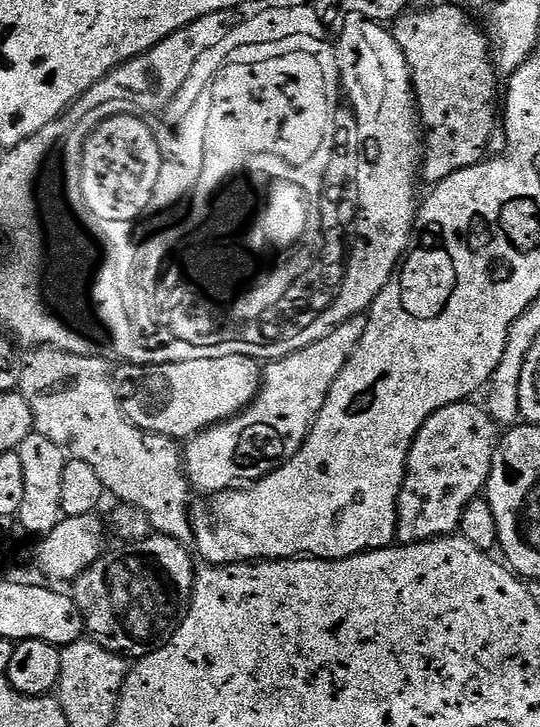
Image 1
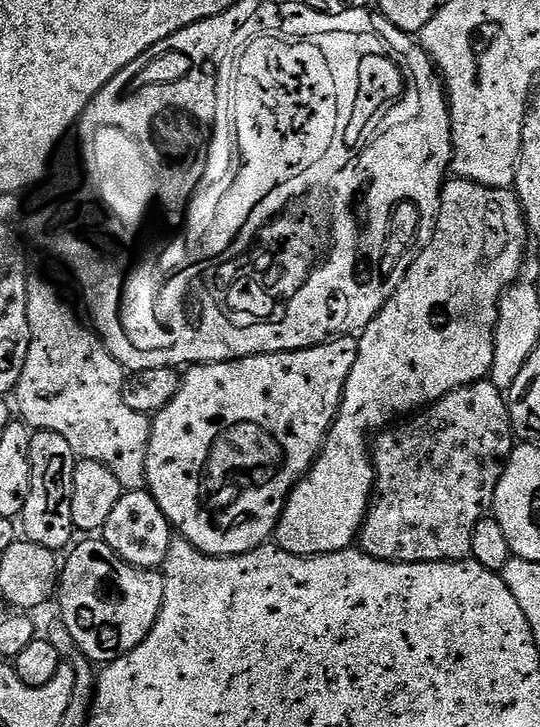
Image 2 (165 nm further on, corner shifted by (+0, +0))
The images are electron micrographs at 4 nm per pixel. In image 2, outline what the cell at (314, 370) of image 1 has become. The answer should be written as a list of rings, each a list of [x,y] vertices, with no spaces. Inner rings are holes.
[[[355,335],[337,336],[325,344],[300,348],[296,352],[266,352],[259,356],[244,356],[241,360],[224,361],[221,364],[194,364],[185,371],[188,373],[180,376],[180,385],[174,398],[170,398],[170,402],[166,402],[166,406],[162,406],[162,410],[151,417],[152,429],[146,450],[144,479],[146,491],[152,495],[154,502],[158,502],[158,506],[162,506],[162,514],[166,514],[173,529],[183,539],[189,540],[199,552],[205,552],[208,556],[237,556],[265,547],[275,537],[288,496],[312,468],[312,463],[324,447],[324,439],[328,437],[328,432],[336,421],[340,402],[344,399],[346,378],[350,378],[350,370],[354,370],[354,358],[358,358],[359,345],[360,341]]]

